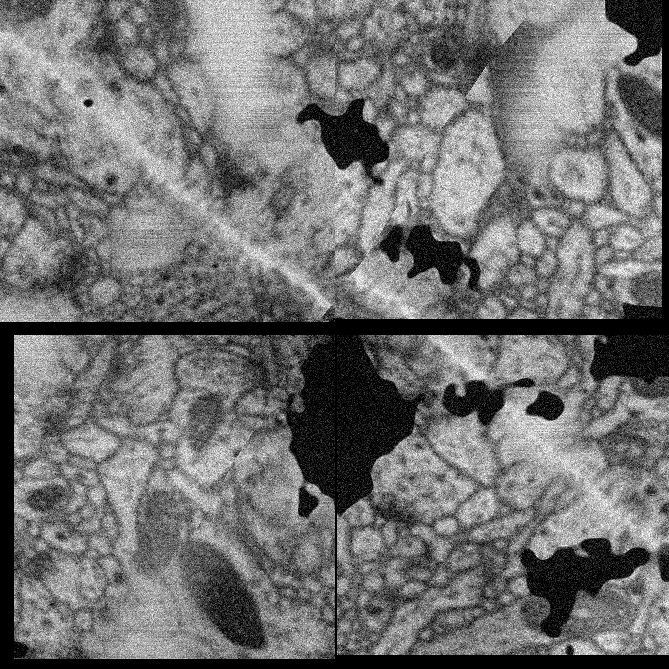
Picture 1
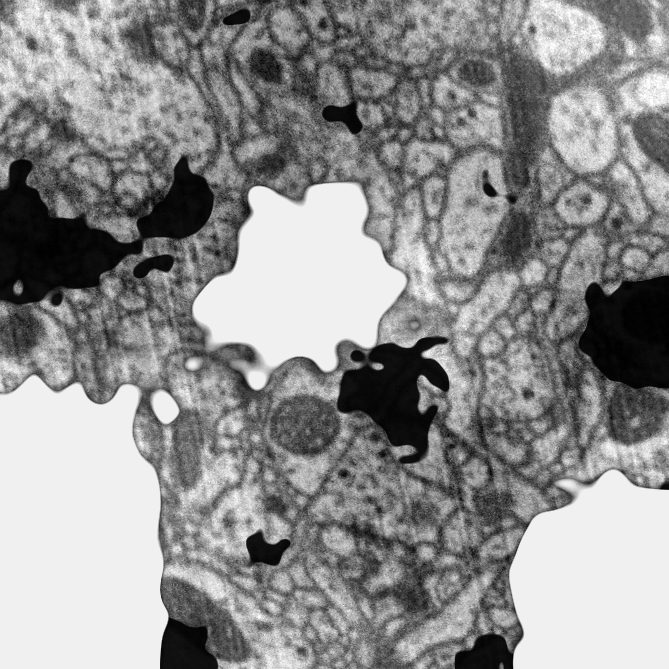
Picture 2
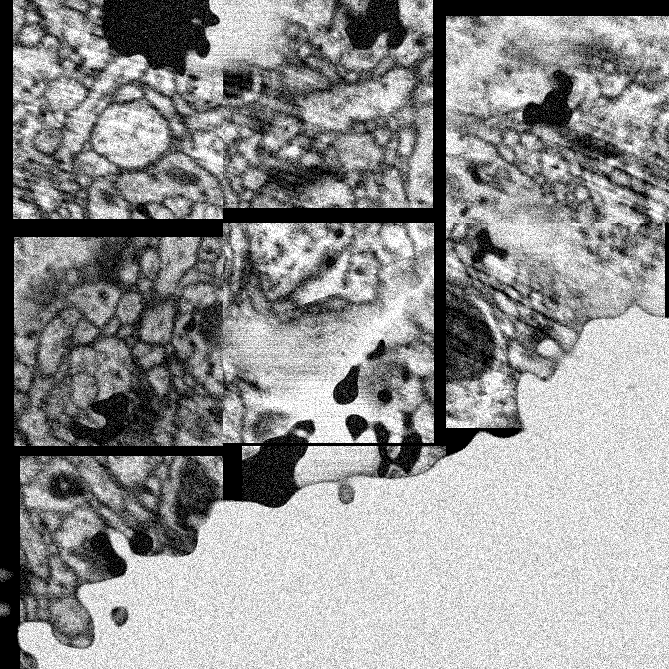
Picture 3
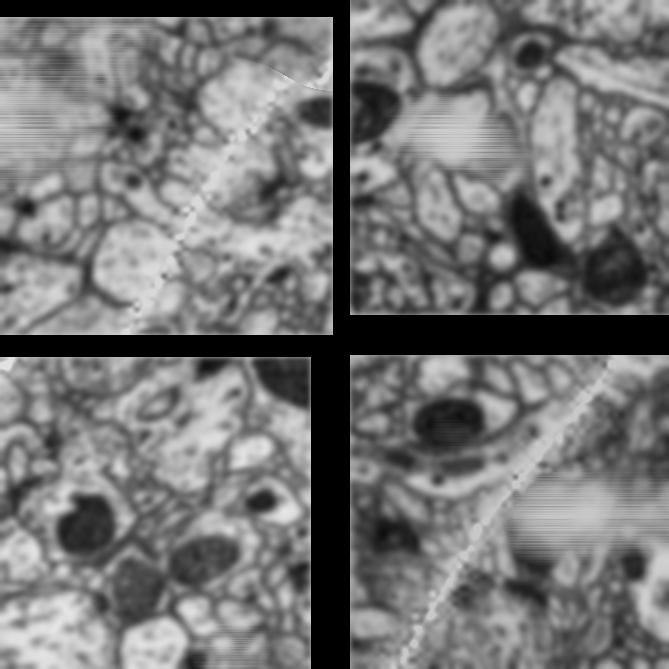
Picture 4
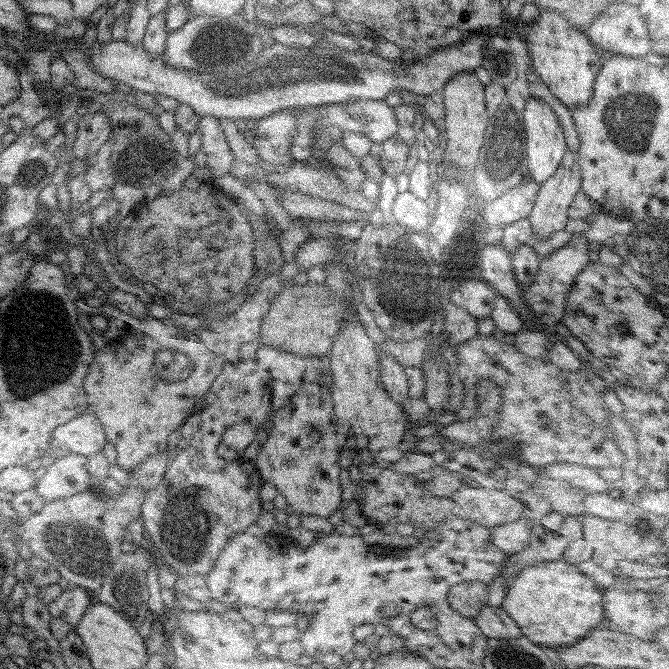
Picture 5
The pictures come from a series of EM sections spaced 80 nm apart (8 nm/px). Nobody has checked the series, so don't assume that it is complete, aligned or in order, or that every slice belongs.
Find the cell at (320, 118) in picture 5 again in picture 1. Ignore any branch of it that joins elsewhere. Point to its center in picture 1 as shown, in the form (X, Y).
(416, 143)

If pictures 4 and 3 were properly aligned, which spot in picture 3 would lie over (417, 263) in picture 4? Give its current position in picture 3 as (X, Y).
(190, 293)

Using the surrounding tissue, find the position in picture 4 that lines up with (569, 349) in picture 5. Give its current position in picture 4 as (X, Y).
(50, 22)

